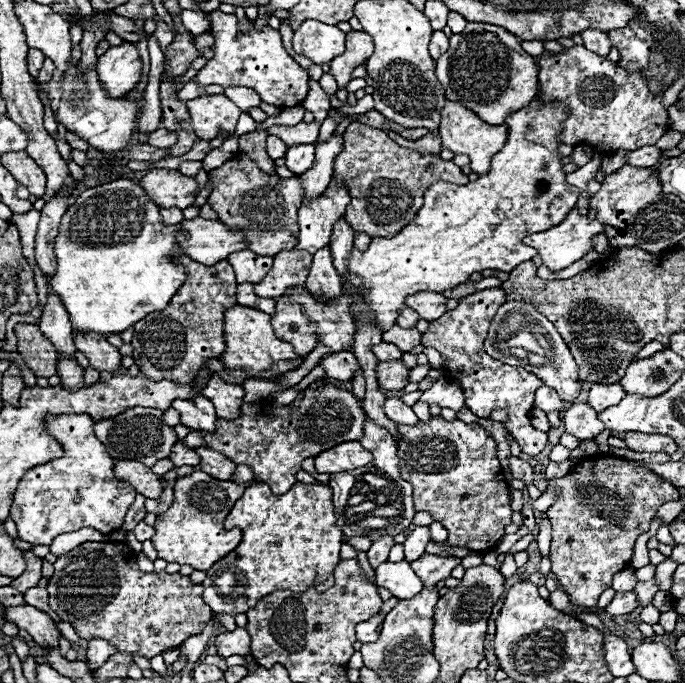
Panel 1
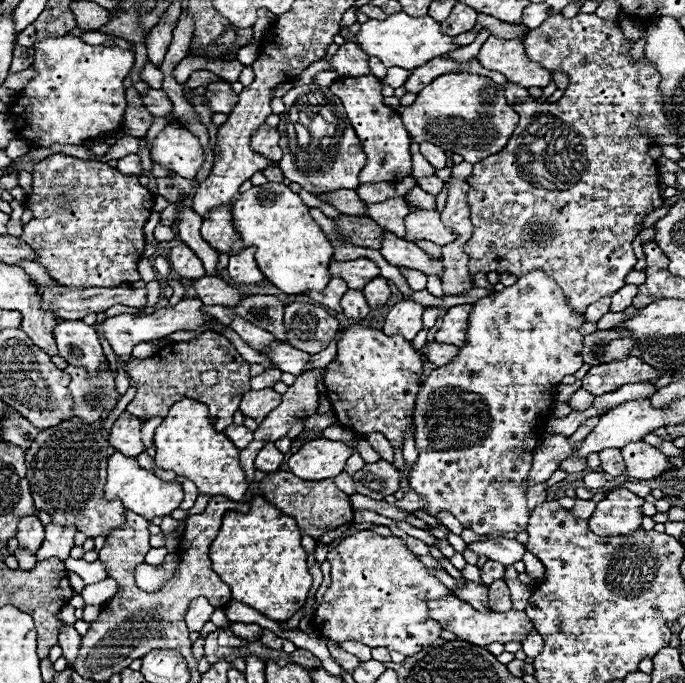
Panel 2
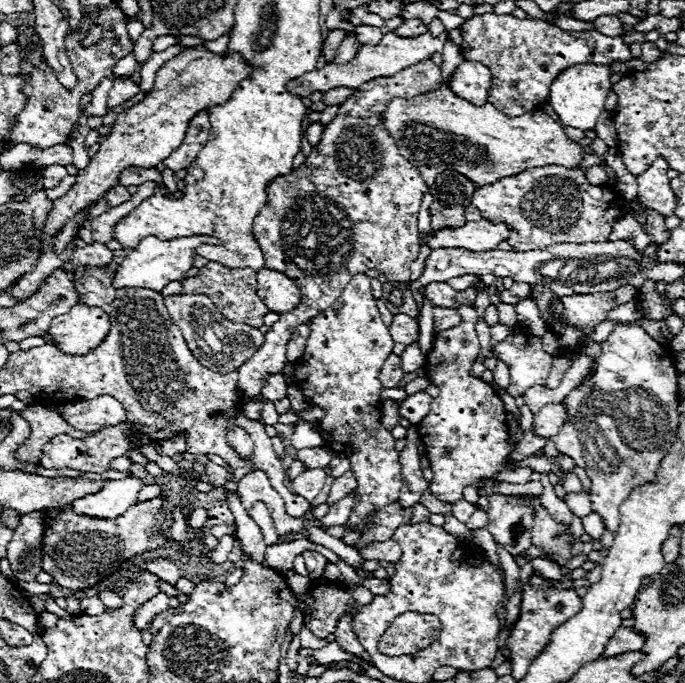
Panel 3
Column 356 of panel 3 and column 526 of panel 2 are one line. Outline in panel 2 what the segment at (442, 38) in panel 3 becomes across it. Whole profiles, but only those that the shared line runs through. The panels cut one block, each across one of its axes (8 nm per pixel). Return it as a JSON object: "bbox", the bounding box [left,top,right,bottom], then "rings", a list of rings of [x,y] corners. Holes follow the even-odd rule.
{"bbox":[478,36,552,88],"rings":[[[490,36],[478,54],[478,60],[484,68],[504,74],[510,82],[520,86],[544,88],[552,82],[552,72],[532,62],[526,56],[524,44],[520,40],[504,40]]]}

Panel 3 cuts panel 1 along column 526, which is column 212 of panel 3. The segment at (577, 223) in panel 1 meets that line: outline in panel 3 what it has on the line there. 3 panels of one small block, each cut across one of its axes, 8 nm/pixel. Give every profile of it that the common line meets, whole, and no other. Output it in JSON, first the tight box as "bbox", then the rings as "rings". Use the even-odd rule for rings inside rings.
{"bbox":[114,236,220,292],"rings":[[[184,236],[176,240],[158,240],[158,238],[144,238],[120,264],[114,272],[114,288],[148,288],[160,292],[168,282],[186,278],[186,272],[194,266],[196,248],[202,244],[220,244],[216,238],[208,236]]]}

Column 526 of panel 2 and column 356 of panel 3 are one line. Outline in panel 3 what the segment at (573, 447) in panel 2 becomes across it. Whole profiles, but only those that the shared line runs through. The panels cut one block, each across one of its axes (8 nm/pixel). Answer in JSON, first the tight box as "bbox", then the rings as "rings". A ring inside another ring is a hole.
{"bbox":[328,470,358,504],"rings":[[[348,470],[344,476],[340,476],[340,478],[336,478],[334,480],[334,484],[330,486],[330,496],[328,496],[328,504],[334,504],[336,500],[340,500],[340,498],[344,498],[346,494],[350,494],[354,488],[358,486],[358,482],[356,482],[356,478],[354,478],[354,474],[352,474],[352,470]]]}

